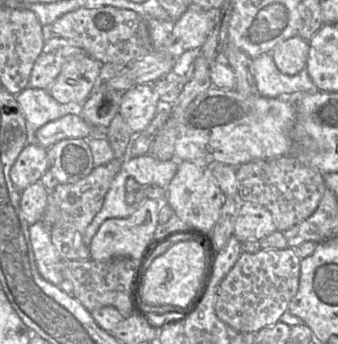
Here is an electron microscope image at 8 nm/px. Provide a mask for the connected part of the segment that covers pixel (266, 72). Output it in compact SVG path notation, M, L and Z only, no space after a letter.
M270 53L253 58L252 65L258 94L263 97L277 98L281 95L300 95L317 90L306 67L296 75L283 74L276 67Z

